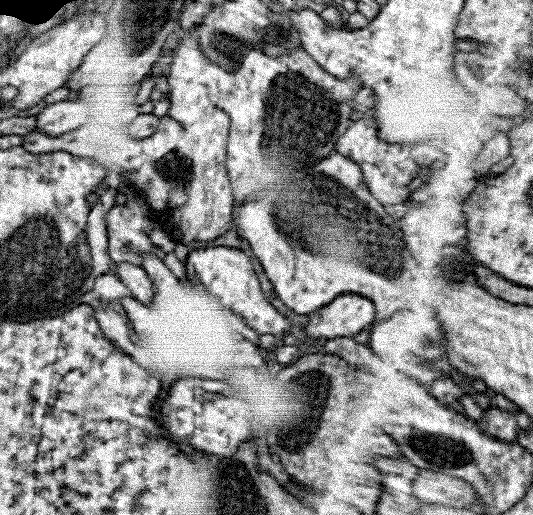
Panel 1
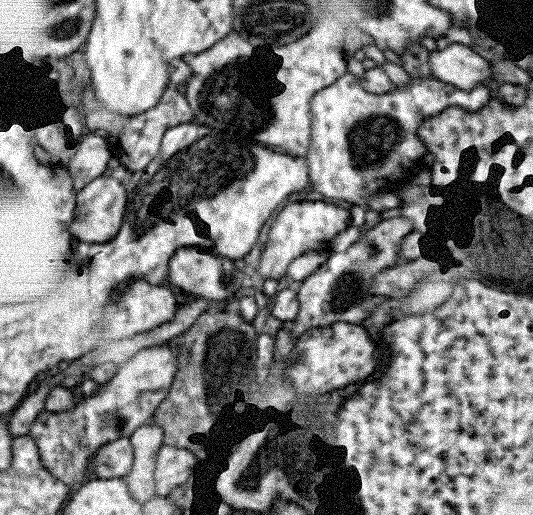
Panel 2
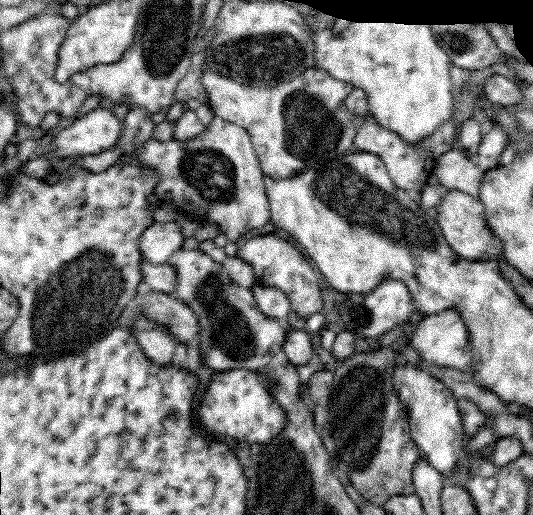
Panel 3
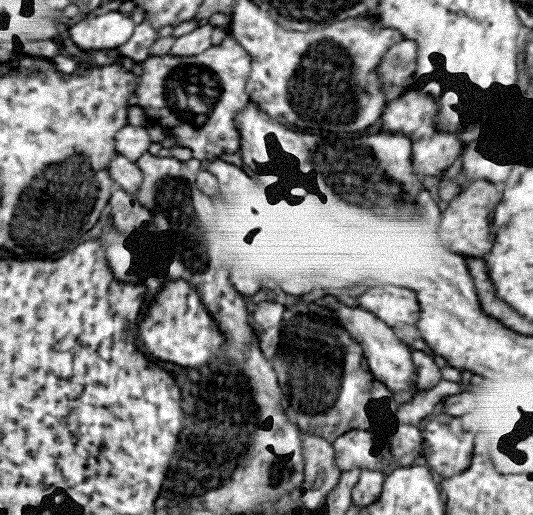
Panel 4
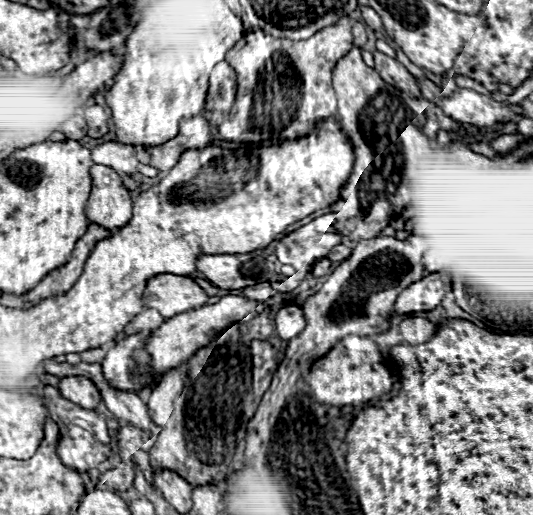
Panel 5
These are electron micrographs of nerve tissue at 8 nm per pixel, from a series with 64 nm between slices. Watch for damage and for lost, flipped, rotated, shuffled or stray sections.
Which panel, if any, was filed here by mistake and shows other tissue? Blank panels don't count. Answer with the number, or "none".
none

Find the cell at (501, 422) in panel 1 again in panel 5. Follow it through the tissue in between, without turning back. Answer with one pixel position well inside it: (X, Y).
(79, 390)

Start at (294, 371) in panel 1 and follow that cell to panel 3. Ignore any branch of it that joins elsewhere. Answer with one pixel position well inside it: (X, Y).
(367, 431)

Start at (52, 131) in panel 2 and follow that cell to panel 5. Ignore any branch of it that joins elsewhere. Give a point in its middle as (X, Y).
(74, 127)

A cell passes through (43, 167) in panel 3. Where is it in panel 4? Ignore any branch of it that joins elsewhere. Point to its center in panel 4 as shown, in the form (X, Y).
(50, 49)

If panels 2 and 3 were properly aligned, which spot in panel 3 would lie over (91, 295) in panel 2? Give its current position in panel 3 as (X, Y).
(502, 318)

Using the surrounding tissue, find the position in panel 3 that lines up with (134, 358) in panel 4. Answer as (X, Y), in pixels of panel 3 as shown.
(190, 444)

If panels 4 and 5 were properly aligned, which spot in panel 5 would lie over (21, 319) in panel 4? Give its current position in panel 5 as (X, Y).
(517, 376)

